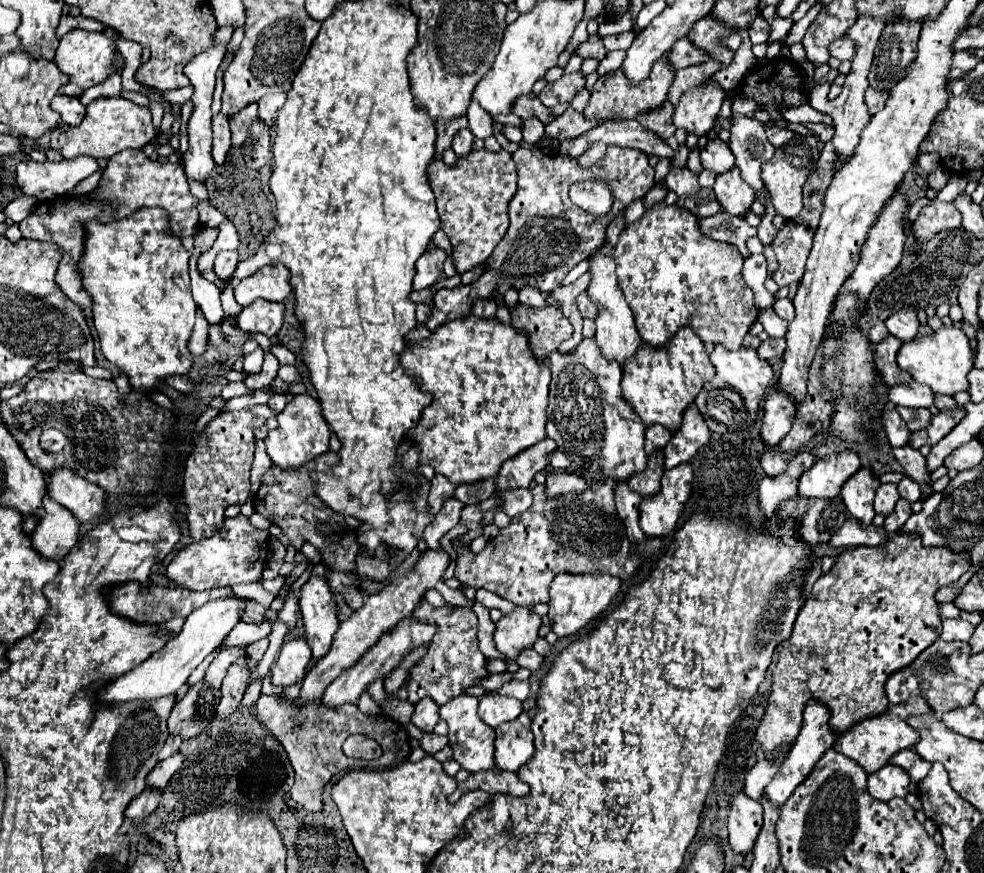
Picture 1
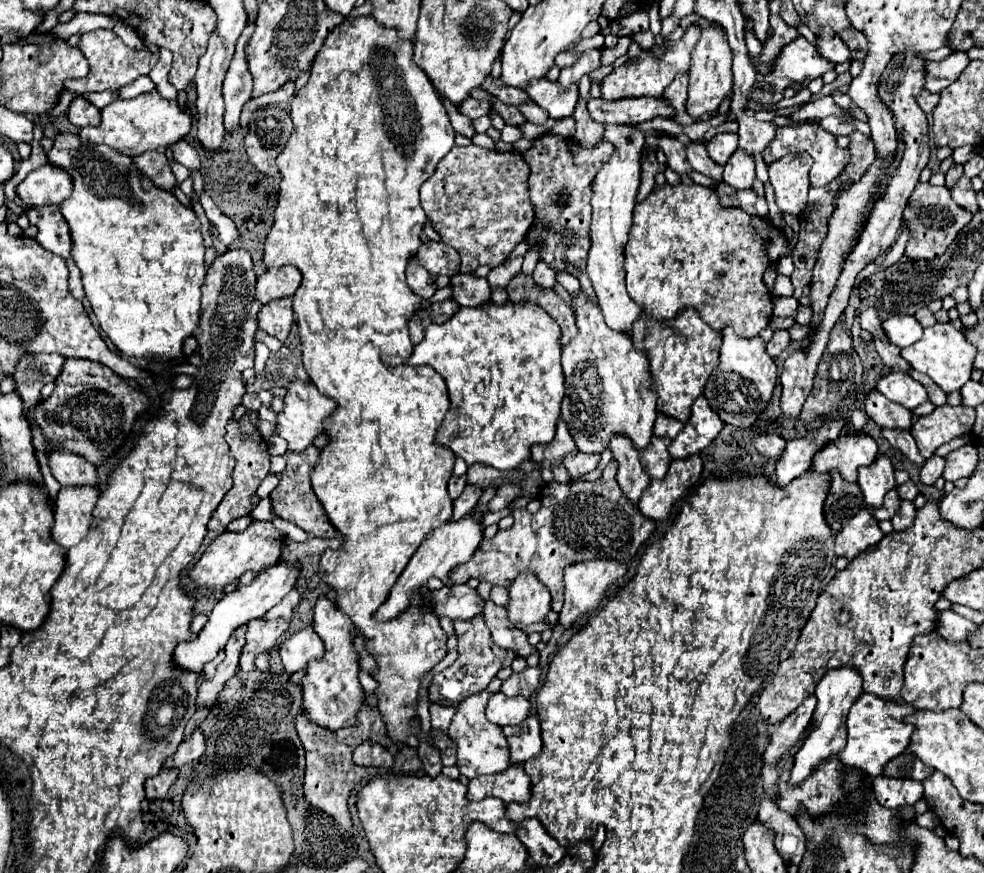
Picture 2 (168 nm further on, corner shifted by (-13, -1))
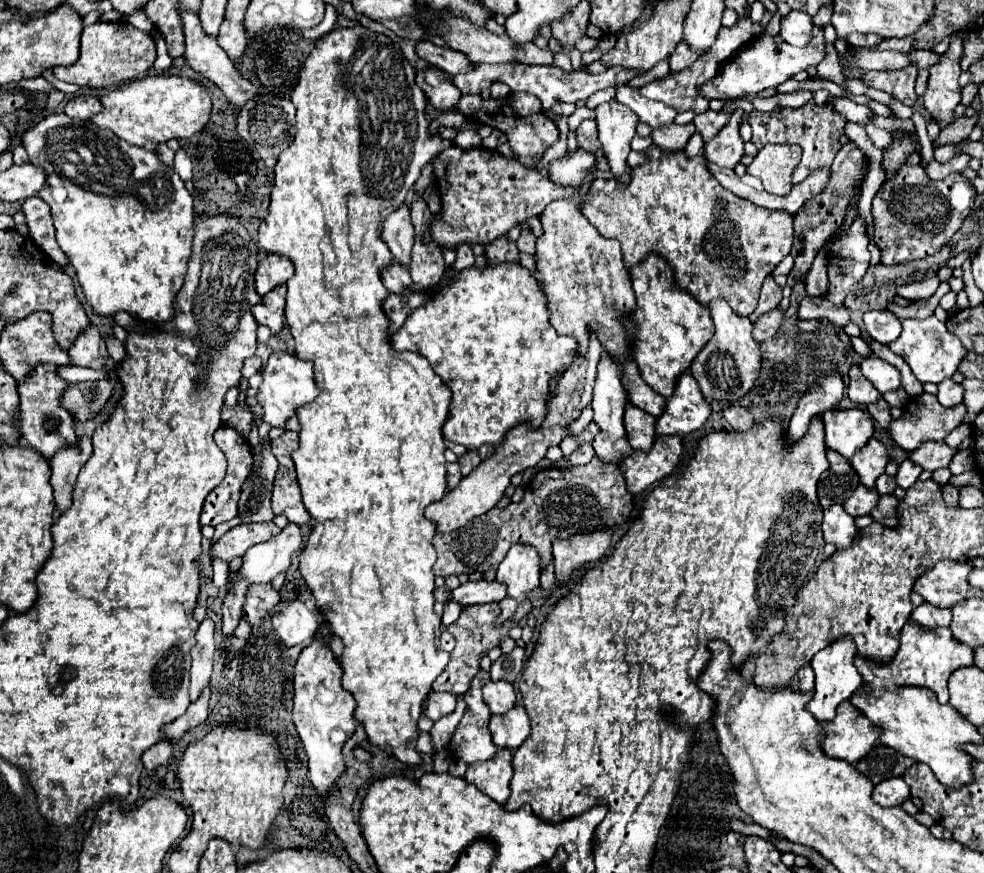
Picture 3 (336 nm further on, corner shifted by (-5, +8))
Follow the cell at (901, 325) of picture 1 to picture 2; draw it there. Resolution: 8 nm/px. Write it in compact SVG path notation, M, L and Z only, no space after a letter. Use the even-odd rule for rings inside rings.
M892 316L882 322L882 328L888 340L898 348L912 346L922 336L922 326L914 316Z

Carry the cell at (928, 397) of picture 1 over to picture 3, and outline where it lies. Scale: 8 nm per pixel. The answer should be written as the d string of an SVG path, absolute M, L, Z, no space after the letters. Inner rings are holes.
M868 357L868 359L864 359L864 361L860 363L860 371L862 371L864 377L866 377L868 381L872 381L872 385L874 385L878 391L882 391L882 393L896 391L896 389L900 389L900 385L902 385L902 381L900 381L900 371L898 371L894 365L882 361L880 357Z

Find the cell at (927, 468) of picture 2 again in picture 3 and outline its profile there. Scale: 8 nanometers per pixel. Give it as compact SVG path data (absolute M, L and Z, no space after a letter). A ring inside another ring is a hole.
M906 459L906 461L900 465L898 473L896 473L896 483L898 483L900 487L908 489L908 487L912 487L912 485L918 481L920 473L922 473L922 469L916 467L916 463L912 463L910 459Z

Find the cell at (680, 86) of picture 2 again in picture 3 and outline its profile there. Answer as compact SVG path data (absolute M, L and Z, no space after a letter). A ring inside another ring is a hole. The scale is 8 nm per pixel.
M684 41L678 43L676 51L672 53L670 57L670 71L680 71L680 69L686 69L688 65L692 65L694 61L698 59L698 53L694 53L692 49L686 47Z

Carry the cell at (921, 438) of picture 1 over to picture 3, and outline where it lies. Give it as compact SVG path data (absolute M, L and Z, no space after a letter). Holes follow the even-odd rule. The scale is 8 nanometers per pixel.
M922 393L916 399L910 399L904 407L904 413L900 419L892 421L892 427L888 429L888 433L892 435L892 439L906 451L914 451L916 447L920 447L920 443L924 441L942 441L954 427L964 423L964 413L966 407L960 403L956 407L944 407L940 405L940 401L936 399L936 395L930 393Z

